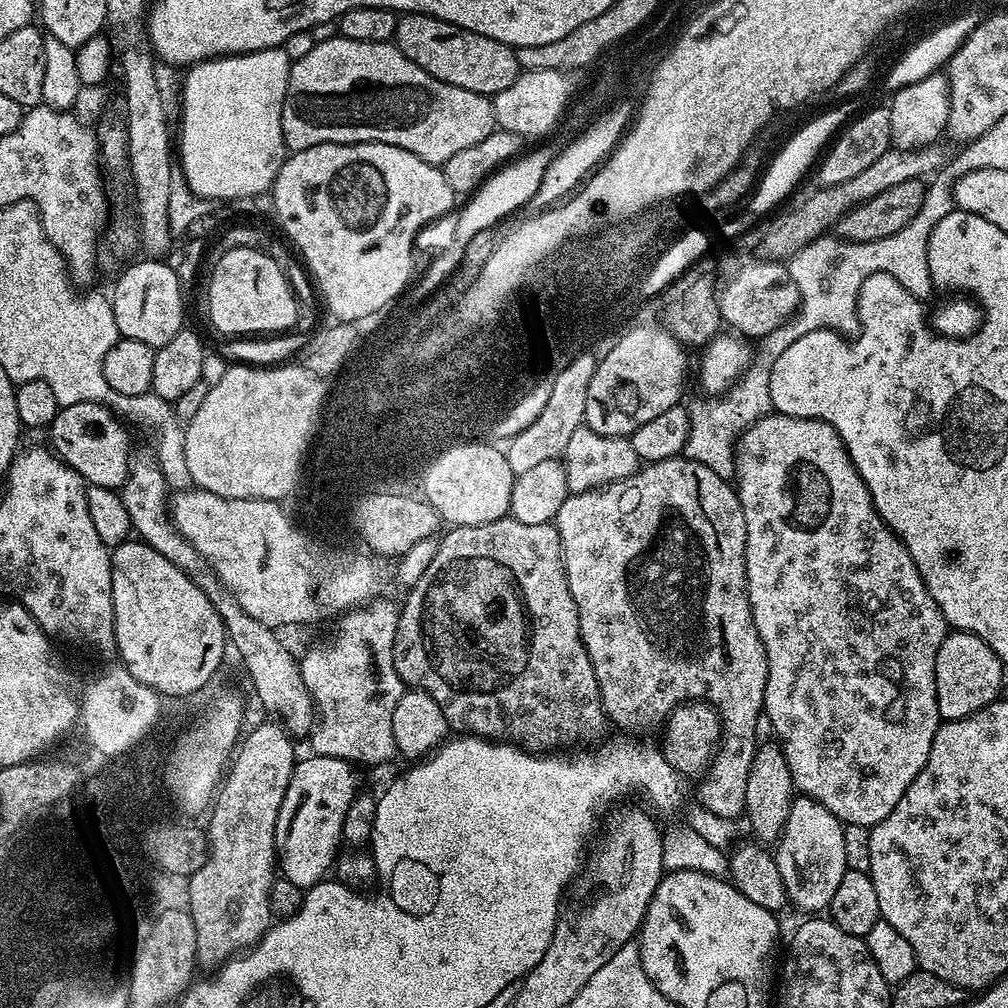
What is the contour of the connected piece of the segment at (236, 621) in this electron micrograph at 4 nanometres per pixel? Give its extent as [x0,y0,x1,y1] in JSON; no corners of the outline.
[119,458,314,737]

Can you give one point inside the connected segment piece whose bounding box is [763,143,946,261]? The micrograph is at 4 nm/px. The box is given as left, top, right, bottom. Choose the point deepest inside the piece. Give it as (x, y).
(827, 206)

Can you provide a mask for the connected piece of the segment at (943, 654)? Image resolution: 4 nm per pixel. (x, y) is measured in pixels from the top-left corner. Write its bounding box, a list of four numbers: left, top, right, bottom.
[934,631,1006,721]

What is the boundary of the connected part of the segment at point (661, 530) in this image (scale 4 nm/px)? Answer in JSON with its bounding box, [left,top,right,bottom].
[555,456,766,820]

